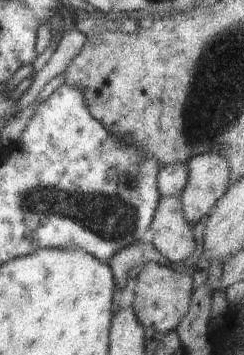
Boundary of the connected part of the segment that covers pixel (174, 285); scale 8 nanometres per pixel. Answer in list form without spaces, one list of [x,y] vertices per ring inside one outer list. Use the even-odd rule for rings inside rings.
[[[147,262],[140,269],[141,272],[136,279],[135,300],[131,304],[137,318],[145,328],[151,327],[163,334],[175,332],[189,310],[191,297],[200,276],[195,271],[185,271],[178,267],[169,268],[151,262]]]

